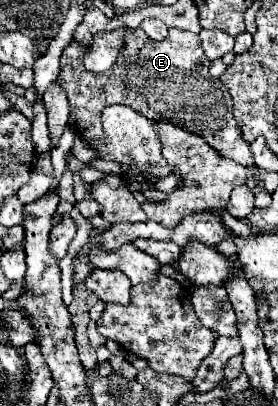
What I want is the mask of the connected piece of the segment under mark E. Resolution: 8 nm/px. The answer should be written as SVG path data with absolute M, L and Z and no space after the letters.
M126 28L124 48L112 70L104 74L88 72L82 64L84 54L86 46L72 40L62 56L60 84L64 86L72 106L72 116L76 120L74 130L86 142L100 138L100 114L106 106L126 104L150 120L173 122L192 134L202 136L224 158L230 158L248 168L256 166L250 144L242 138L238 122L234 120L228 86L222 80L210 76L210 60L202 50L198 34L172 28L168 40L152 42L146 38L142 28Z

